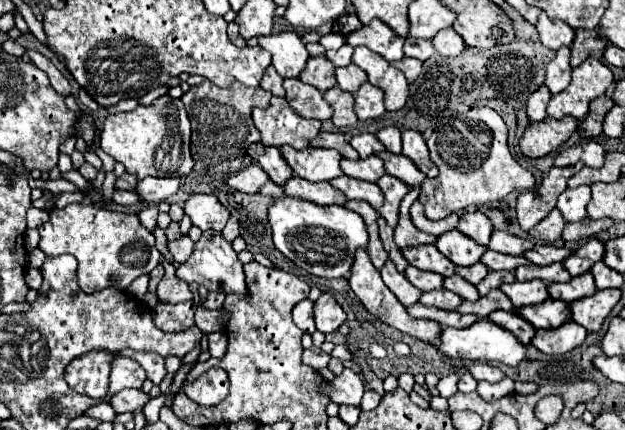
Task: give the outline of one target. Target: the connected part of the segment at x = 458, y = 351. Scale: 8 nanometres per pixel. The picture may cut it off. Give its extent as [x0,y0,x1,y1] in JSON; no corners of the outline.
[439,319,527,367]

